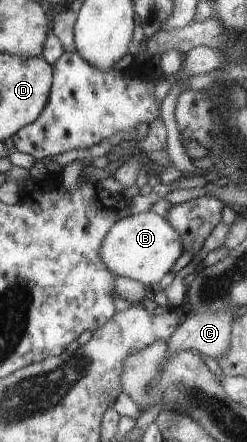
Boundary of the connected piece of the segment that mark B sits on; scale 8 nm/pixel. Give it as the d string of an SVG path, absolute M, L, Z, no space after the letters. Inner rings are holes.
M152 211L133 213L111 228L100 248L102 261L118 277L128 277L155 286L168 274L184 253L182 236L165 218Z

